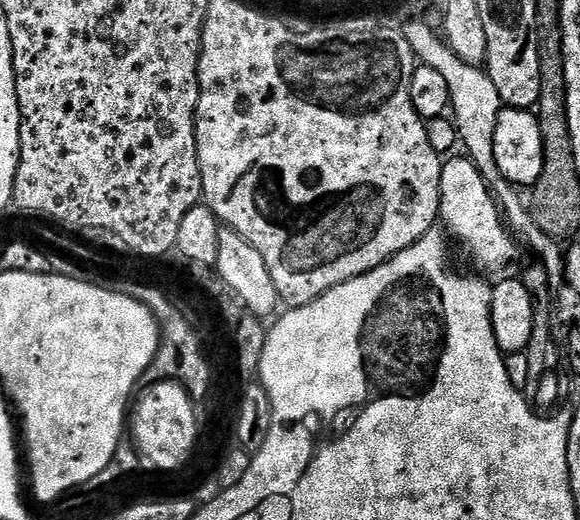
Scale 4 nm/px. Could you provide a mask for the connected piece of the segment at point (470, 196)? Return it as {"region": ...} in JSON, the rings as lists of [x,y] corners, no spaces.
{"region":[[[467,156],[455,157],[448,157],[443,163],[439,185],[439,218],[444,222],[442,225],[446,233],[459,241],[460,248],[481,269],[499,270],[516,258],[516,237],[505,225],[499,205],[471,159]]]}

